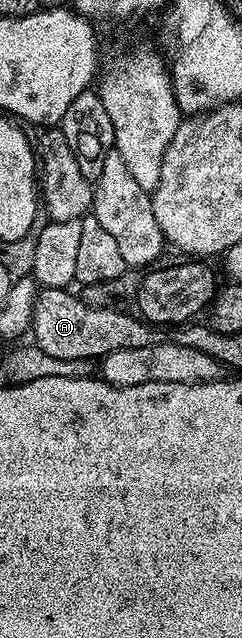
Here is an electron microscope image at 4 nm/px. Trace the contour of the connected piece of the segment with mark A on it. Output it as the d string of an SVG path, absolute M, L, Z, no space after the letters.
M40 288L39 298L33 307L30 336L41 351L45 351L46 354L56 359L83 360L102 359L106 353L121 351L125 347L153 347L165 340L162 328L156 327L138 316L135 317L130 317L123 309L90 309L81 298L67 289Z

